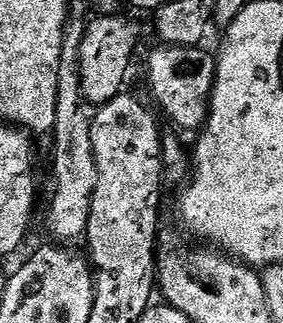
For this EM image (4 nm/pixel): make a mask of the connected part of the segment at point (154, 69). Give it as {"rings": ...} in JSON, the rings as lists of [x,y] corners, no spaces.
{"rings":[[[161,45],[158,48],[158,51],[153,51],[149,55],[149,91],[153,94],[152,102],[159,108],[160,114],[166,120],[169,118],[175,126],[182,127],[185,131],[193,131],[192,133],[200,132],[209,117],[209,98],[213,95],[217,76],[217,55],[201,47]]]}

